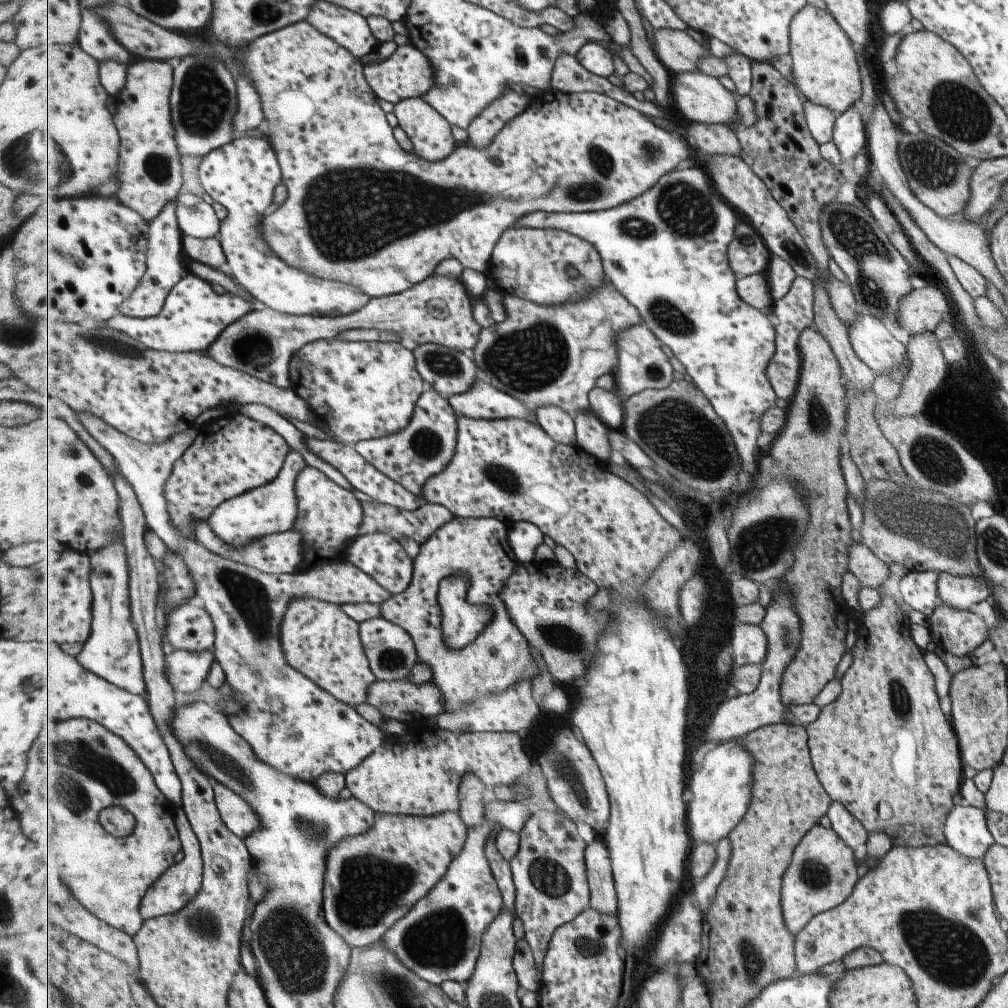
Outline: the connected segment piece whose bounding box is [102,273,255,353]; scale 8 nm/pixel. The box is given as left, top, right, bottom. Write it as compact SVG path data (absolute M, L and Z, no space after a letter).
M186 273L179 284L171 289L163 312L159 316L146 319L131 318L131 316L118 312L111 320L103 322L102 326L123 332L129 338L158 351L203 352L215 344L215 340L223 334L229 324L237 322L253 310L255 310L253 302L249 302L237 294L231 294L231 292L225 291L224 294L217 294L209 282L201 280L193 273Z

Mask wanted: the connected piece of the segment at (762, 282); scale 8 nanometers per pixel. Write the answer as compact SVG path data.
M754 274L738 279L737 290L740 291L740 296L745 302L771 314L774 300L766 274Z

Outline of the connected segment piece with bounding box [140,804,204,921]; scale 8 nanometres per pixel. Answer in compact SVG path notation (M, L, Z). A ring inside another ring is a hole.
M182 804L175 807L175 815L180 830L184 858L180 863L173 865L144 896L140 911L145 921L152 918L172 917L173 914L180 913L181 910L187 910L193 904L193 900L197 898L197 894L201 894L201 890L204 889L204 858L200 840L195 834Z

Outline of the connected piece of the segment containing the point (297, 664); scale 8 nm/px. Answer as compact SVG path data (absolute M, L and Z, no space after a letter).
M297 598L291 602L281 626L281 644L289 664L329 694L351 706L368 702L369 689L377 681L376 674L365 654L360 623L353 620L340 604L316 598Z

